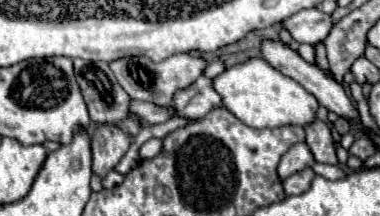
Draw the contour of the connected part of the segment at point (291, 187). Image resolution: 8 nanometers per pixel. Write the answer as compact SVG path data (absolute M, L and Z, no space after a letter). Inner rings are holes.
M308 167L308 169L302 169L302 171L286 177L284 179L284 191L286 191L286 195L300 195L300 193L304 193L310 187L314 175L316 173Z

